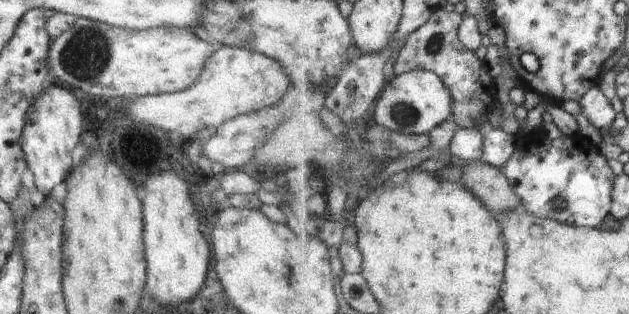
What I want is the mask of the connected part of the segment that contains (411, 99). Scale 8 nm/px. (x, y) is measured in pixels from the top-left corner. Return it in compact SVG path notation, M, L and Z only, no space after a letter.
M414 70L391 78L375 106L375 121L394 133L430 135L438 126L454 118L455 96L436 72Z

